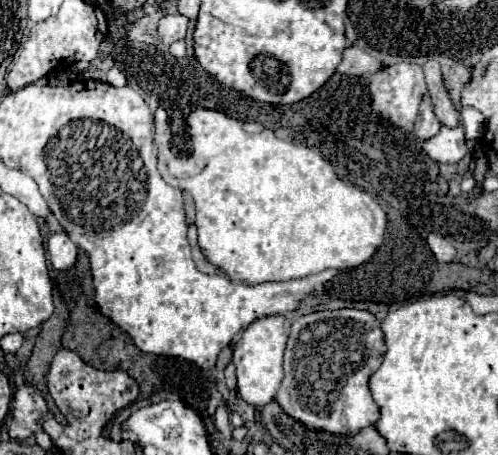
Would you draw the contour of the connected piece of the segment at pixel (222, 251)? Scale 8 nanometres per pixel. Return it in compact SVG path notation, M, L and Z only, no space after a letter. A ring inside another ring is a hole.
M197 108L187 114L185 130L201 146L207 166L191 178L177 180L173 186L189 190L197 208L197 234L205 258L229 278L247 284L287 282L317 274L325 268L355 268L365 264L381 246L387 228L383 208L351 182L341 180L335 168L317 148L279 140L271 130L249 134L241 122L211 108Z

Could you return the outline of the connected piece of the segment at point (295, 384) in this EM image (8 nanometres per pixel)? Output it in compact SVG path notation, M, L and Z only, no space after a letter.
M321 310L301 316L291 326L291 336L285 348L285 378L277 390L277 404L303 426L329 434L357 434L367 426L375 426L379 406L371 396L369 378L377 372L387 352L381 322L365 310Z

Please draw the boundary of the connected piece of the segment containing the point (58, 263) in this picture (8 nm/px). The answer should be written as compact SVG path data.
M65 232L51 234L47 242L47 250L49 250L49 258L55 270L67 270L77 260L77 246Z

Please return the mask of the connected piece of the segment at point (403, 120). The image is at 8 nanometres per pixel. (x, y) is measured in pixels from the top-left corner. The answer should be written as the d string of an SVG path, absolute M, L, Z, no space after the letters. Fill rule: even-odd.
M413 62L385 66L385 68L377 70L377 74L371 74L371 78L369 78L369 96L371 96L373 112L405 132L413 132L419 111L419 102L425 92L427 92L427 86L425 86L423 68Z

